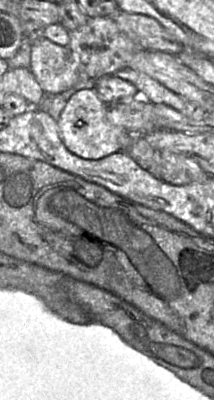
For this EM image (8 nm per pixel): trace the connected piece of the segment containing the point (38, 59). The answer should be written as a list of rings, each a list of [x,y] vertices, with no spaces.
[[[41,38],[31,44],[29,70],[45,94],[58,94],[72,88],[80,79],[76,59],[68,47]]]

